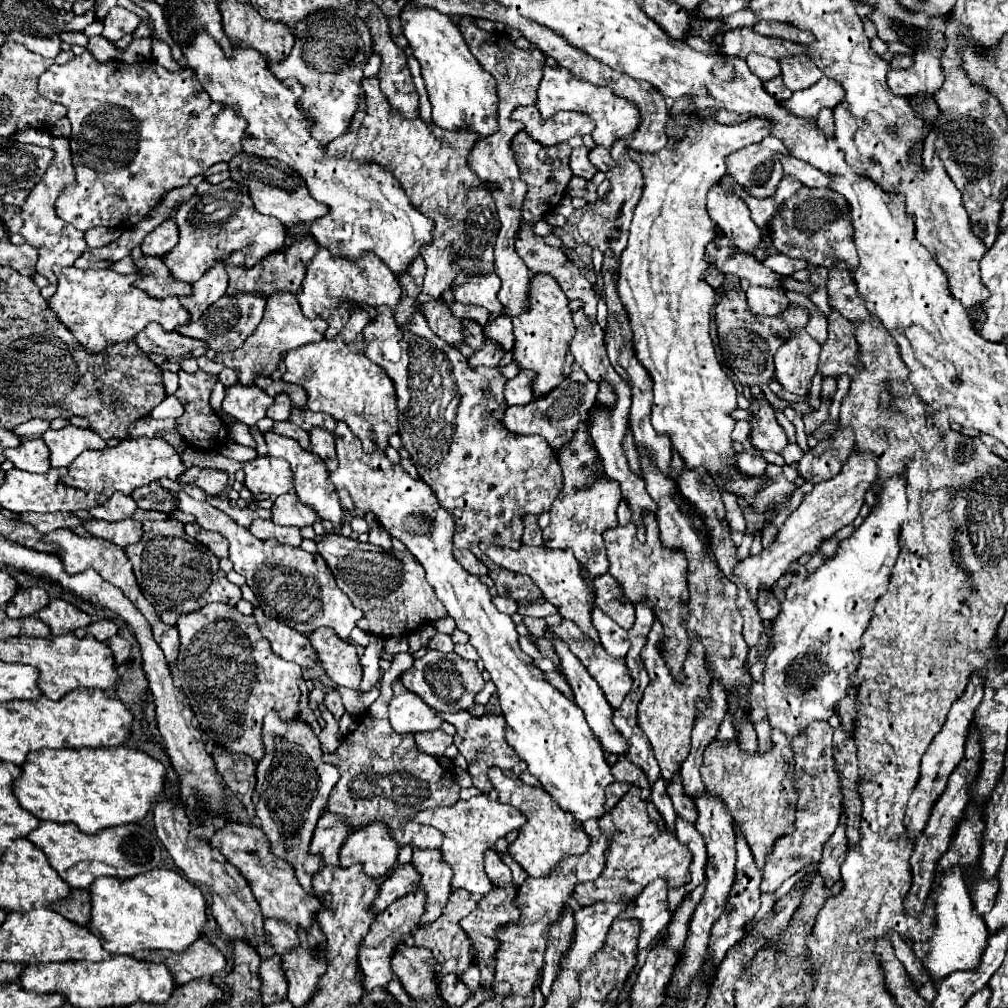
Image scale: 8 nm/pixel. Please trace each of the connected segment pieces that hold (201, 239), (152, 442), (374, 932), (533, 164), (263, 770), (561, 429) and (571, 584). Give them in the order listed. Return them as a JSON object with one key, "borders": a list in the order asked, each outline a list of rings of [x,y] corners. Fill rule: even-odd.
{"borders":[[[[233,181],[213,185],[203,195],[195,193],[179,207],[175,221],[179,225],[179,243],[163,257],[163,263],[177,281],[185,281],[189,285],[229,253],[245,251],[245,267],[253,267],[263,257],[275,253],[285,239],[283,223],[275,217],[259,215],[253,209],[247,189]]],[[[135,437],[135,439],[123,439],[117,447],[105,447],[101,451],[85,451],[81,453],[69,467],[67,475],[61,479],[63,485],[103,493],[111,497],[115,491],[121,491],[123,495],[131,495],[137,487],[149,485],[151,481],[157,481],[161,477],[177,479],[185,471],[181,457],[177,451],[163,439],[147,439],[147,437]]],[[[421,891],[409,893],[407,897],[401,897],[393,905],[389,905],[379,917],[375,917],[375,925],[371,925],[371,933],[363,939],[363,945],[359,947],[359,971],[363,973],[363,989],[383,989],[387,981],[393,977],[391,971],[391,955],[397,947],[399,941],[405,941],[407,937],[413,935],[419,917],[425,911],[425,895]]],[[[521,131],[519,135],[513,137],[511,149],[513,149],[515,161],[521,169],[521,179],[527,185],[527,193],[525,193],[525,201],[523,201],[523,219],[537,223],[537,221],[541,221],[541,217],[545,213],[555,211],[557,205],[565,197],[565,187],[567,187],[569,179],[573,177],[571,167],[569,167],[569,155],[573,149],[569,147],[569,143],[543,147],[537,141],[533,141],[525,131]]],[[[271,711],[265,717],[263,743],[265,757],[257,763],[255,791],[259,801],[255,811],[261,819],[261,829],[271,843],[271,853],[277,859],[287,861],[295,869],[297,881],[307,893],[311,893],[311,879],[319,869],[323,869],[323,861],[315,855],[309,855],[309,845],[317,819],[327,805],[329,793],[339,781],[339,771],[323,761],[319,739],[301,719],[283,723]],[[305,773],[311,773],[311,781],[305,777]]],[[[573,373],[557,389],[553,389],[553,393],[549,393],[541,399],[535,399],[523,407],[509,407],[503,417],[503,425],[513,433],[537,433],[537,435],[545,437],[547,443],[551,445],[551,449],[557,453],[573,441],[575,431],[579,429],[579,423],[583,423],[587,419],[589,409],[595,403],[595,395],[597,395],[597,385],[587,379],[583,379],[583,383],[579,383],[577,373]]],[[[481,539],[479,549],[489,557],[489,561],[493,561],[499,567],[505,567],[509,571],[527,575],[533,579],[533,583],[541,589],[541,595],[545,597],[545,601],[549,601],[551,605],[557,607],[557,613],[563,619],[573,621],[579,629],[589,637],[593,637],[595,643],[599,643],[599,637],[596,629],[592,624],[591,612],[595,603],[593,589],[583,581],[583,577],[579,577],[579,561],[575,559],[573,553],[569,551],[561,551],[561,549],[545,549],[545,547],[527,547],[521,545],[519,551],[495,545],[494,542],[488,539]]]]}

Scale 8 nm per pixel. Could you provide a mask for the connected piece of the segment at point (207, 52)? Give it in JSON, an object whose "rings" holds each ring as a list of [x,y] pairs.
{"rings":[[[205,31],[197,35],[191,43],[183,45],[183,55],[185,55],[185,65],[195,71],[195,77],[203,85],[203,89],[209,93],[213,101],[219,101],[223,105],[229,105],[235,109],[247,123],[247,133],[243,137],[243,151],[247,155],[257,155],[257,157],[275,157],[283,163],[287,163],[291,169],[295,169],[307,183],[307,189],[311,191],[311,197],[315,201],[321,201],[329,207],[329,213],[319,217],[319,221],[313,221],[309,231],[315,235],[315,241],[331,251],[333,257],[349,257],[349,259],[359,259],[363,253],[373,251],[377,257],[385,261],[385,265],[395,273],[403,273],[409,263],[413,261],[415,255],[419,255],[421,247],[431,241],[431,229],[433,223],[417,211],[411,201],[407,199],[405,191],[401,189],[399,181],[391,177],[385,169],[381,169],[375,163],[359,163],[359,161],[349,161],[349,159],[327,159],[325,147],[315,141],[307,129],[309,119],[303,115],[303,109],[297,105],[297,99],[303,93],[303,85],[291,79],[291,83],[279,81],[271,71],[265,59],[253,51],[253,49],[237,49],[233,59],[227,59],[221,51],[221,47],[213,41],[211,35]]]}

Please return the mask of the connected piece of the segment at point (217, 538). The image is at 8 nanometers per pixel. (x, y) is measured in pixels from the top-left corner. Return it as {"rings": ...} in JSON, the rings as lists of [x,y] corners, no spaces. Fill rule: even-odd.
{"rings":[[[187,523],[185,525],[185,533],[189,535],[189,537],[193,537],[195,541],[199,541],[199,543],[203,543],[207,549],[211,549],[219,559],[221,557],[227,557],[227,539],[223,537],[223,535],[219,535],[219,533],[215,533],[215,531],[205,531],[205,529],[201,529],[197,523]]]}

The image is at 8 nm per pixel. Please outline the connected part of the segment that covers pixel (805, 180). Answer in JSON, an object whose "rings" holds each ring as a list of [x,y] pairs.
{"rings":[[[775,155],[781,165],[783,165],[783,171],[785,175],[791,175],[795,177],[797,181],[801,181],[805,187],[827,187],[831,183],[831,177],[821,173],[819,169],[795,159],[795,157],[787,157],[787,155]]]}

